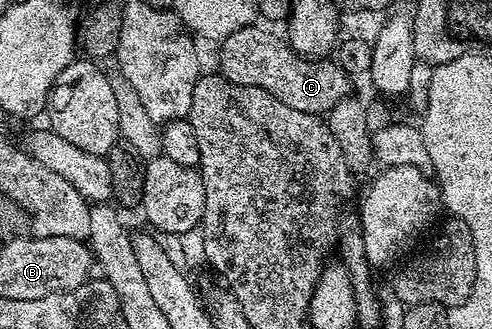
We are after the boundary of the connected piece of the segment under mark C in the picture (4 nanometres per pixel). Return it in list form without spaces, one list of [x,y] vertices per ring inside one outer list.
[[[252,24],[241,28],[237,32],[233,32],[229,37],[224,38],[219,50],[219,67],[218,73],[225,80],[229,80],[233,84],[245,84],[253,88],[261,88],[265,92],[269,92],[273,96],[277,96],[277,100],[281,100],[281,104],[289,104],[289,108],[297,108],[297,112],[309,112],[310,114],[326,115],[327,111],[333,108],[333,104],[337,104],[342,98],[348,97],[352,93],[352,79],[342,68],[337,65],[334,60],[312,60],[303,57],[282,37],[279,38],[275,34],[270,34],[262,25]]]

